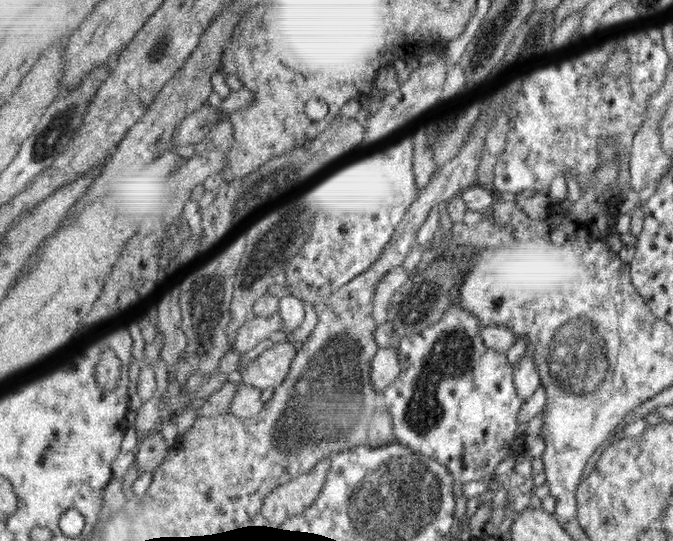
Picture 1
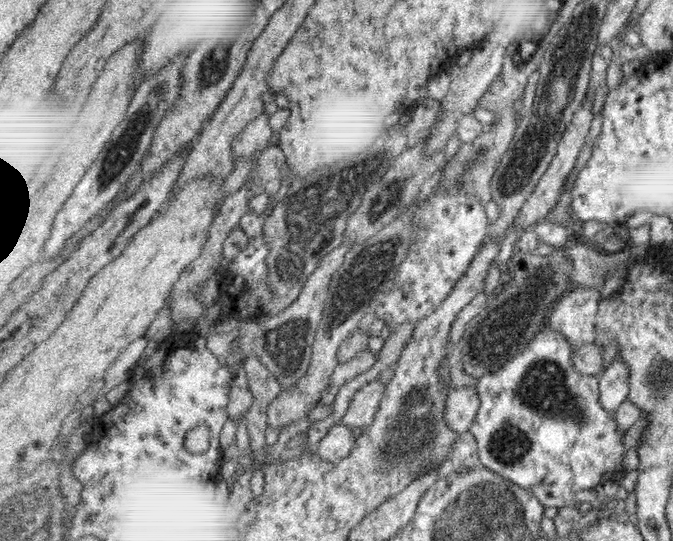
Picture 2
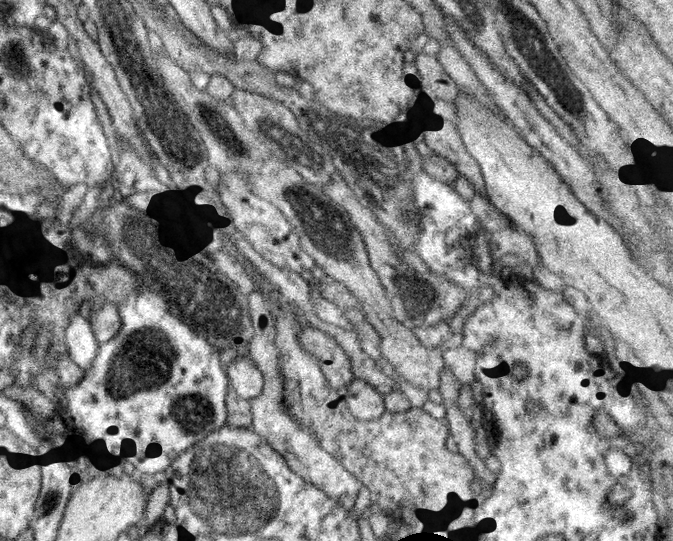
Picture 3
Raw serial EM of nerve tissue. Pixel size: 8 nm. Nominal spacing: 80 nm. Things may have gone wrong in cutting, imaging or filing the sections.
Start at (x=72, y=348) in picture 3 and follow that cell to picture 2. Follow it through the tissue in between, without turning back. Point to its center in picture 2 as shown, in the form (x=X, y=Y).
(x=614, y=382)

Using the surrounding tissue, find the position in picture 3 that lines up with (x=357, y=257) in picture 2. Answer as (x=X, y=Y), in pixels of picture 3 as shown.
(x=338, y=215)

